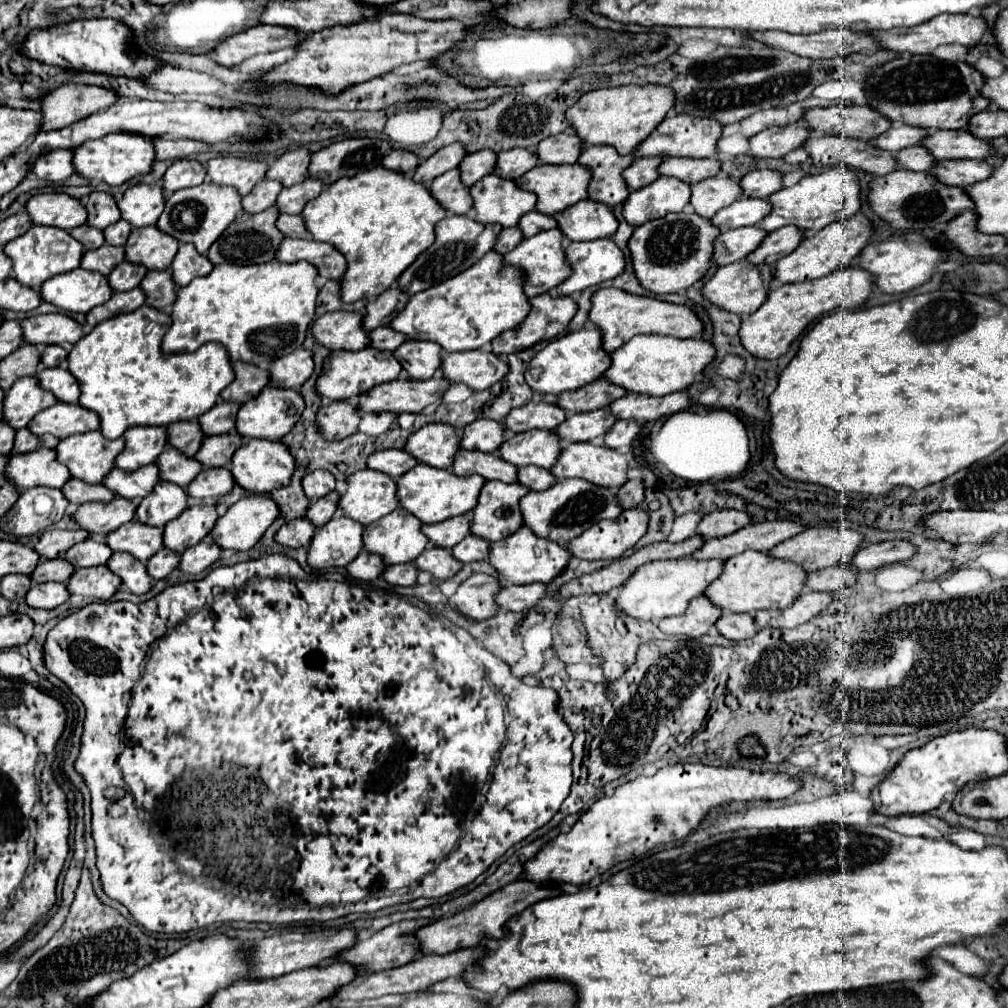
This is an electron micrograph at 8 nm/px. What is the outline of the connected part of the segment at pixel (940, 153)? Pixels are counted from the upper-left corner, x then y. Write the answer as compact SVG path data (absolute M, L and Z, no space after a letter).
M965 129L933 131L921 141L935 159L987 159L993 147L989 141L977 139Z

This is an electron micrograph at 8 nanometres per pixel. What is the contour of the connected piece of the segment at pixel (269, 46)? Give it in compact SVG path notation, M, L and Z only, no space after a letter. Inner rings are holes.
M257 25L247 31L241 31L215 47L215 61L221 65L239 65L245 59L271 53L283 47L295 47L301 39L295 29L283 29L281 25Z

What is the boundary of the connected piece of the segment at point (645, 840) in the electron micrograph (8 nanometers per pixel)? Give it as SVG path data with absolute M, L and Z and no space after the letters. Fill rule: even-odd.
M701 763L665 765L653 777L637 777L619 785L613 795L597 799L569 833L561 833L549 841L537 857L525 863L525 879L581 885L631 857L641 857L659 845L685 839L707 817L709 809L731 801L779 801L799 789L799 777L781 771L749 771L743 767L711 767Z

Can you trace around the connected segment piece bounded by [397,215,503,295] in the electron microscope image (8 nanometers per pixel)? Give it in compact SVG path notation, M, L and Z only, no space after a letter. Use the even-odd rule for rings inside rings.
M449 215L441 219L435 225L433 245L425 249L425 253L421 253L421 257L417 257L417 261L413 261L413 265L409 265L409 269L405 269L405 273L401 273L401 277L397 279L399 289L407 295L415 295L419 291L439 285L441 281L447 281L449 277L455 277L457 273L469 269L475 261L479 261L485 253L493 249L501 229L503 229L501 225L483 225L465 215Z

